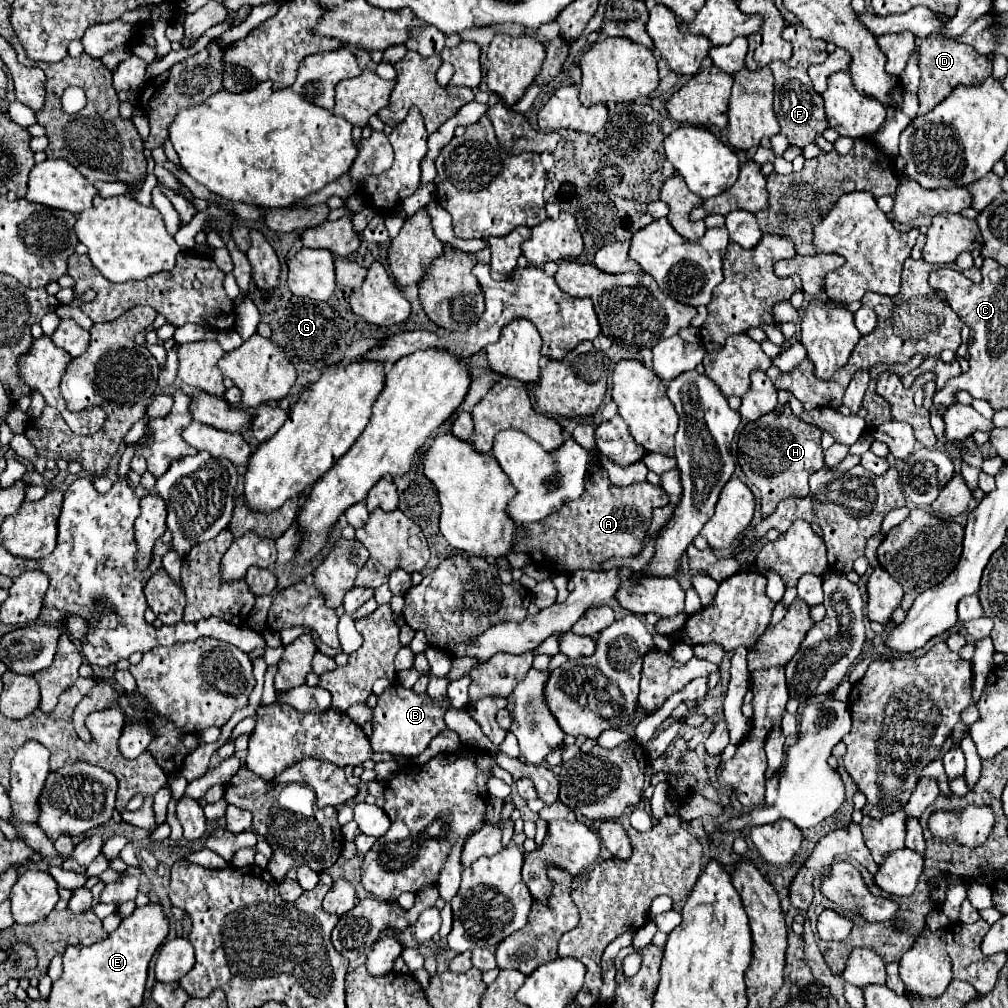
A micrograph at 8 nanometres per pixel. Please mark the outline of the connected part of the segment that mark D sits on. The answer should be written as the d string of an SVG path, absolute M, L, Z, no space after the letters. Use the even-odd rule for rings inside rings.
M929 35L919 41L919 67L921 67L921 85L919 85L919 115L929 113L937 103L941 103L957 85L977 85L991 77L991 61L985 55L979 55L973 47L943 39L941 35Z

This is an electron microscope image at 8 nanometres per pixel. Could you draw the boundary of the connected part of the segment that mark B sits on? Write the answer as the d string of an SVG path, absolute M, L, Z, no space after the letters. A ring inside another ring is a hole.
M395 681L379 695L377 705L373 709L373 735L371 735L373 751L417 757L429 747L431 739L445 729L443 715L447 709L449 707L437 705L427 693L419 695L413 689L405 689L401 687L399 681Z

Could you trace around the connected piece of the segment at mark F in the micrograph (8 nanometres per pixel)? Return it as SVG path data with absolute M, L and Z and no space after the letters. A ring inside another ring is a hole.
M799 23L787 25L781 35L783 35L783 39L791 41L793 55L787 63L771 63L769 65L773 71L773 77L775 77L775 115L777 115L781 133L787 135L789 143L797 145L797 147L805 147L805 145L813 143L813 139L819 137L829 127L825 121L823 97L813 91L811 79L807 77L809 65L817 65L827 59L827 53L825 53L827 43L813 39L809 35L809 31Z

